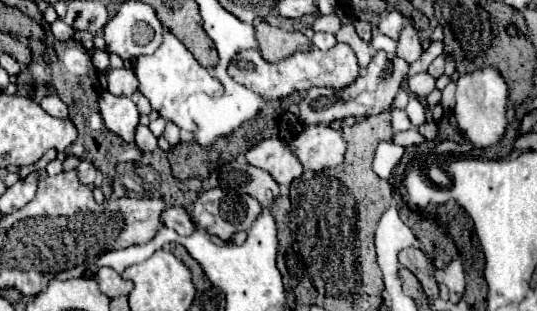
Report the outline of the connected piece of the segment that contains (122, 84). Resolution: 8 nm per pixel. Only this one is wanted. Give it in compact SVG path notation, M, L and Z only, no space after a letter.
M120 67L108 71L108 91L112 95L126 95L130 97L138 89L138 79L132 69Z

